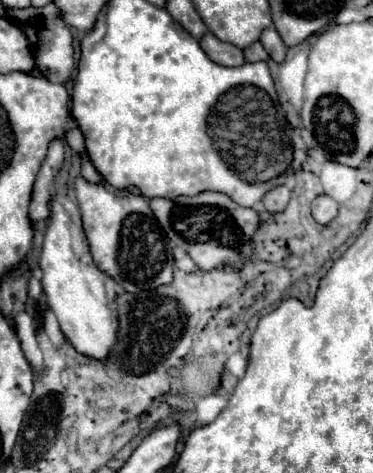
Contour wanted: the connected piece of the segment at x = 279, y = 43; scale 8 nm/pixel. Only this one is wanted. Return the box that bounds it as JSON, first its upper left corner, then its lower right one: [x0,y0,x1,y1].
[260,27,288,63]

